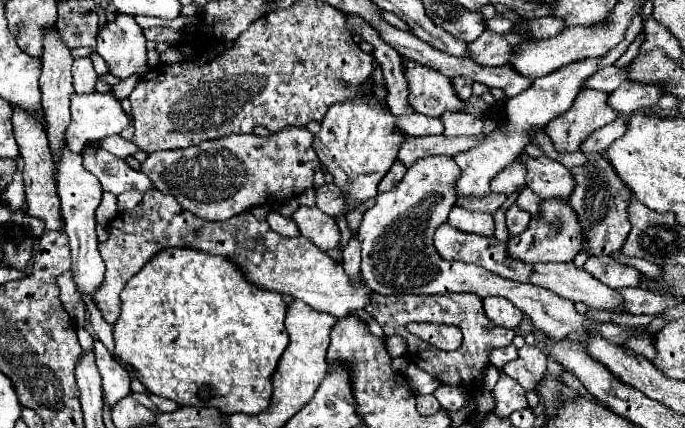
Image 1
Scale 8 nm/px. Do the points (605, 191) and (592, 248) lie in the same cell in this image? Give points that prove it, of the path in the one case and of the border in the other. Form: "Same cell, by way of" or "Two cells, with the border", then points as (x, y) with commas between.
Same cell, by way of (593, 219)

